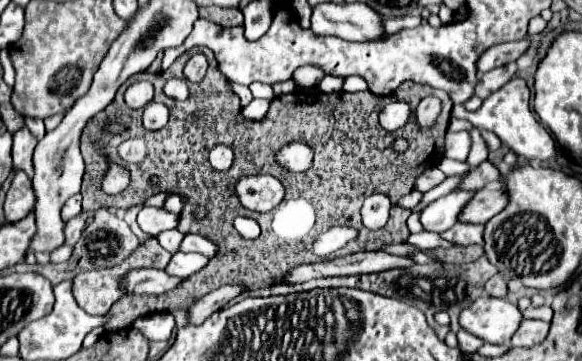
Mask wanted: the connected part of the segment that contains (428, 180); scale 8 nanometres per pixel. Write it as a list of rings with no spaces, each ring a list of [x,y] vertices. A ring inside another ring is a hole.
[[[430,168],[428,172],[422,172],[422,174],[418,176],[418,180],[416,180],[414,188],[416,188],[416,190],[420,190],[420,192],[428,192],[430,188],[438,186],[444,178],[446,178],[446,176],[444,176],[438,168]]]

